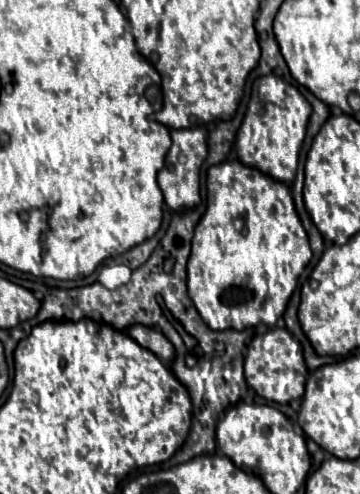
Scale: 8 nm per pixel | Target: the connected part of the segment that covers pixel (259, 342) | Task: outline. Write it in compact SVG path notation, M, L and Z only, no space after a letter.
M270 329L264 335L256 335L244 359L244 375L246 383L264 399L274 403L290 403L292 399L300 399L304 395L304 383L308 377L308 367L302 357L300 343L290 335L288 329Z

